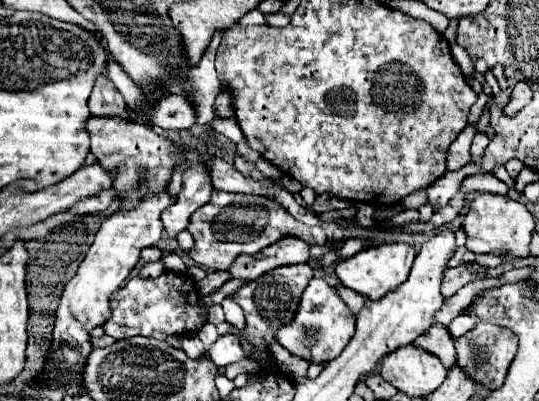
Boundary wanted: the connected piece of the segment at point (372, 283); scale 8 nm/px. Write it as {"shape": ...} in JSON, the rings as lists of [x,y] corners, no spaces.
{"shape":[[[383,243],[383,245],[375,245],[375,247],[367,247],[363,251],[359,251],[357,255],[345,259],[343,263],[337,263],[335,273],[341,279],[341,283],[369,299],[381,299],[385,293],[397,289],[397,285],[401,285],[413,265],[415,259],[415,249],[407,243]]]}

